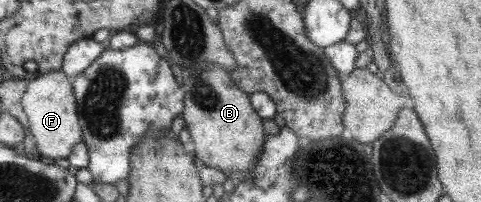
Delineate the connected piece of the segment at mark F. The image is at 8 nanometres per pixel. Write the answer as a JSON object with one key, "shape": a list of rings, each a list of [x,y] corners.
{"shape":[[[51,71],[34,81],[22,97],[25,113],[29,117],[29,130],[36,139],[38,151],[48,158],[68,158],[73,147],[84,140],[84,130],[81,128],[80,108],[74,100],[72,84],[68,76],[61,71]]]}

